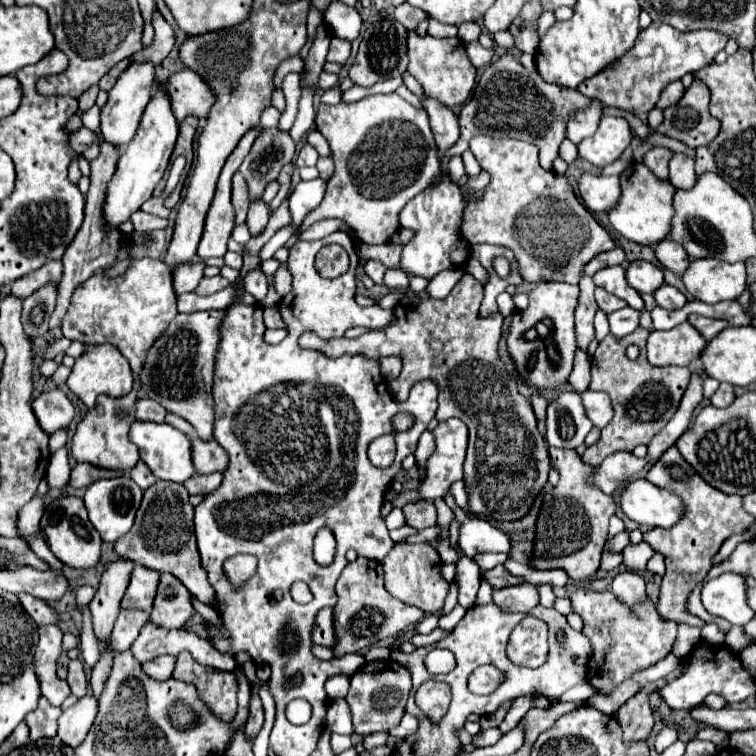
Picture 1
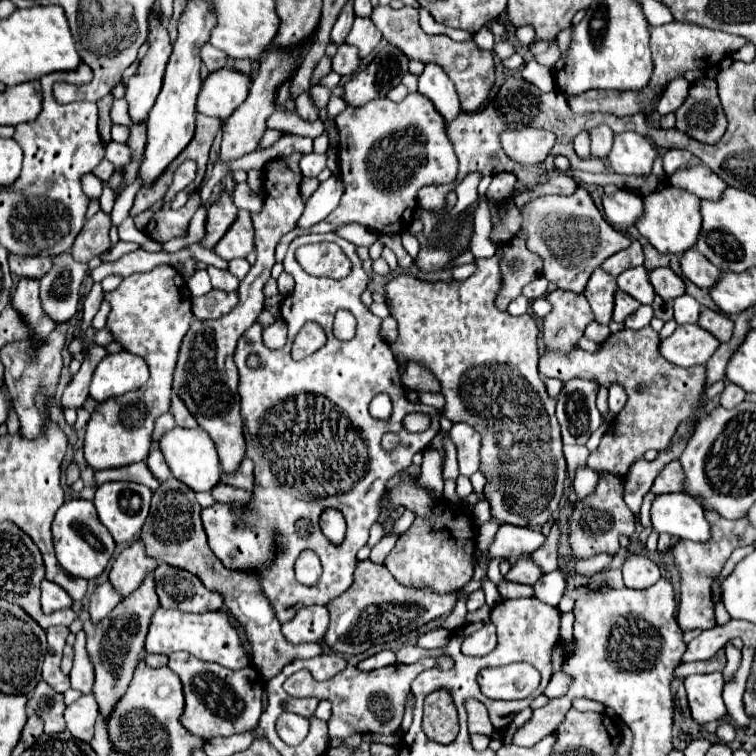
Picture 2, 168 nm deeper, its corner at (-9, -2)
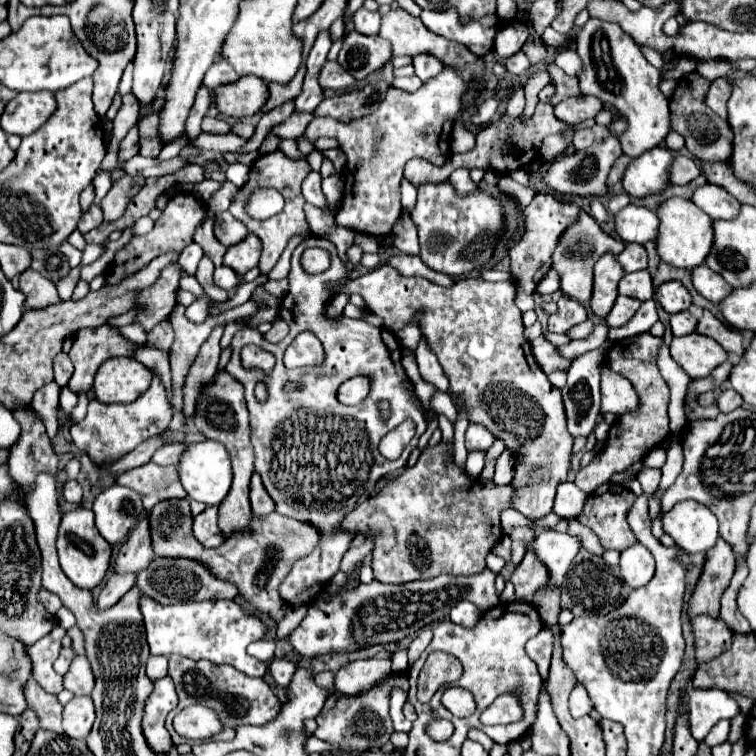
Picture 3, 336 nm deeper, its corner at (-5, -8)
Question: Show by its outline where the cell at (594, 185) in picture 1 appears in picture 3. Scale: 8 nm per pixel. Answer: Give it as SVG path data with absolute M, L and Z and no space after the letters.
M627 205L615 215L615 231L625 243L645 245L647 241L657 239L659 219L653 211L637 205Z

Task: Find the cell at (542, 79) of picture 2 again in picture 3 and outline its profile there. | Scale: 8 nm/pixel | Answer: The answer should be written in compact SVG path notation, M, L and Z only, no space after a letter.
M517 89L517 91L511 95L509 103L507 103L505 115L509 115L509 117L519 117L521 111L523 111L523 107L525 107L525 93L523 93L523 89Z

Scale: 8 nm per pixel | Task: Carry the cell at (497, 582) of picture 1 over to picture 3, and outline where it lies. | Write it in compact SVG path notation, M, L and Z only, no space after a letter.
M529 551L525 555L525 559L515 567L515 571L511 575L511 583L515 585L517 601L531 603L533 593L539 587L549 583L549 569L545 569L545 565L537 559L537 555L533 551Z

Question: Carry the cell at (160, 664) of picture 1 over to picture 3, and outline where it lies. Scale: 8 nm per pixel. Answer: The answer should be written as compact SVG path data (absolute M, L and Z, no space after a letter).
M149 657L147 675L151 679L161 679L167 675L167 659L165 657Z

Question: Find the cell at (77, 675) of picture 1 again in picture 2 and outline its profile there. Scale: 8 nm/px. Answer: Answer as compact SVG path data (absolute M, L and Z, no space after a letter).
M79 631L77 633L77 641L75 641L75 661L73 661L73 669L71 669L71 687L79 689L81 693L91 693L93 683L95 683L95 675L93 675L93 665L89 661L89 655L85 651L85 633Z

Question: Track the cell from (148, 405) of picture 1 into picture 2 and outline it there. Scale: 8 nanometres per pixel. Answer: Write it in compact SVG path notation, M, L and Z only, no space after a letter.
M163 413L157 421L155 421L155 429L153 429L153 439L157 441L165 431L173 429L175 427L175 419L171 413Z

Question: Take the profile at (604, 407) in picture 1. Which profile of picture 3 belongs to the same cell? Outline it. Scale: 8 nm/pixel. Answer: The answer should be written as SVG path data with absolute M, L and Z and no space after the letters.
M601 369L601 411L619 417L621 413L631 413L637 409L639 397L633 385L611 369Z

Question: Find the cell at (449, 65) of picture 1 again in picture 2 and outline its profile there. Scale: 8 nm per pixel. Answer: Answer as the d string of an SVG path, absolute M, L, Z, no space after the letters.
M375 7L373 15L371 15L373 23L381 29L383 37L387 41L391 41L393 45L397 45L407 57L411 57L413 61L419 63L437 63L441 65L443 71L449 73L449 79L455 83L459 101L461 101L461 109L465 113L477 111L491 95L491 87L495 81L493 75L493 55L487 51L479 51L473 41L453 41L447 35L427 35L425 31L421 31L419 25L419 11L415 7L403 7L399 11L387 7Z

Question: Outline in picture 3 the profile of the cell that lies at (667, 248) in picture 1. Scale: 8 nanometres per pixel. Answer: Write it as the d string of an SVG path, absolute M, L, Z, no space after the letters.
M707 265L693 269L693 285L705 299L713 303L721 303L733 291L733 287L719 273L713 273Z

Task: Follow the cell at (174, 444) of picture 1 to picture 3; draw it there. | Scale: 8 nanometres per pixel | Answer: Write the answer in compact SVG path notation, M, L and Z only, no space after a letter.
M219 441L191 443L179 461L179 477L181 477L185 491L189 493L189 499L201 501L205 505L221 505L221 501L225 499L225 493L229 493L229 485L233 481L233 471L231 471L231 461L229 461L227 449Z

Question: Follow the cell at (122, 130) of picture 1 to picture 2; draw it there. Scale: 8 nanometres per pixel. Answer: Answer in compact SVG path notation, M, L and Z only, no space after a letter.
M153 11L149 21L149 53L141 59L137 73L125 83L125 99L129 103L129 117L133 123L143 123L161 91L163 73L171 55L171 41L167 27L159 23Z

